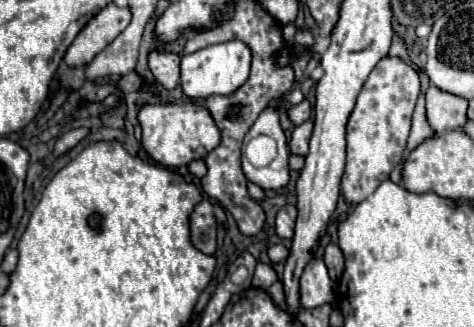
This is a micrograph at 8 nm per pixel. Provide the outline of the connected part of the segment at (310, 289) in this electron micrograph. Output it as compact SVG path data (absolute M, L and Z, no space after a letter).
M313 259L301 275L301 305L305 309L321 307L333 299L333 281L323 259Z

